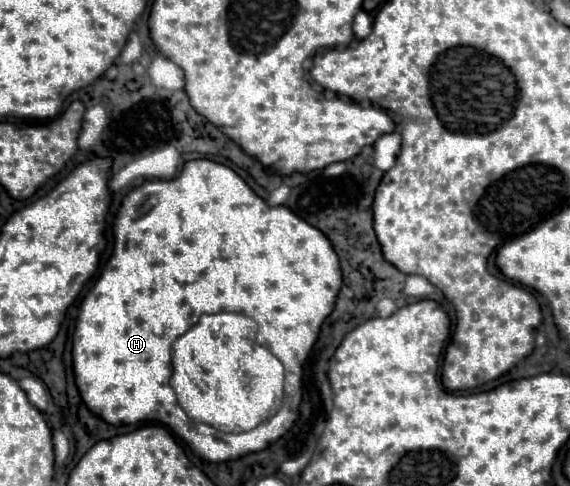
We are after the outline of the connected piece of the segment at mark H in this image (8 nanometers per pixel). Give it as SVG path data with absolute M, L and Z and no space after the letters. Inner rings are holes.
M189 160L185 162L181 174L173 180L145 180L141 186L133 188L121 202L117 216L113 220L113 256L111 260L103 266L93 290L87 294L87 298L81 304L81 312L77 316L77 324L75 324L75 334L73 334L73 370L75 370L75 384L77 390L83 398L83 402L87 404L87 408L97 414L99 418L103 418L109 424L115 422L143 422L143 420L151 420L151 422L159 422L165 424L165 416L167 416L167 428L173 430L181 440L185 440L197 456L209 460L209 462L225 462L225 460L235 460L239 456L245 456L249 452L259 452L263 448L267 448L271 442L275 442L277 438L281 438L297 420L299 416L299 404L301 404L301 376L303 376L303 362L309 356L309 350L313 348L313 342L317 340L317 330L321 328L321 322L329 316L329 310L333 310L333 302L337 298L337 290L341 288L341 270L339 270L339 262L337 262L337 254L335 250L329 246L329 240L325 238L325 234L321 234L317 228L309 226L303 218L297 218L297 214L293 214L289 208L285 206L265 206L265 202L255 196L255 192L229 168L223 164L217 164L213 160ZM217 312L243 312L245 316L253 318L259 326L259 342L263 346L267 346L285 366L285 404L273 418L265 420L263 424L259 424L257 428L249 430L249 432L241 432L241 434L221 434L217 430L213 430L211 426L205 426L205 430L193 430L195 422L191 422L183 412L181 406L175 400L175 392L169 386L171 380L171 344L185 334L185 330L189 330L189 326L197 324L197 318L201 314L217 314Z

